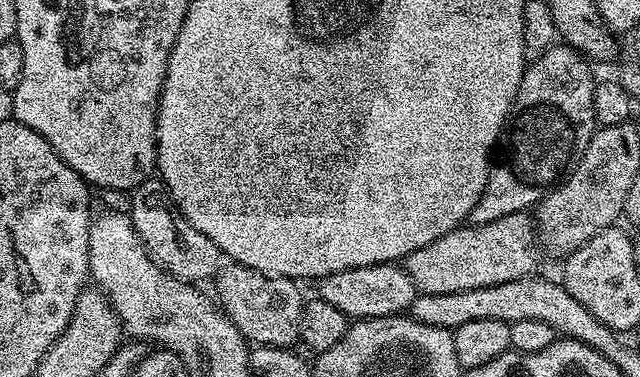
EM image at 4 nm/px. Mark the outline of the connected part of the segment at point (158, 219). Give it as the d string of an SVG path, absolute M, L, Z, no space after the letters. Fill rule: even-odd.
M150 177L138 187L132 188L131 209L128 216L133 225L133 232L137 234L137 240L149 254L149 260L166 275L194 285L201 285L204 279L212 280L216 276L217 269L223 262L220 249L208 241L181 243L174 208L163 194L162 184L156 178ZM173 215L175 220L173 220Z

